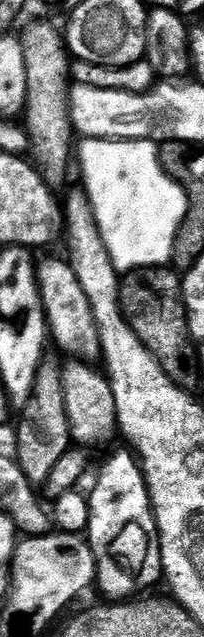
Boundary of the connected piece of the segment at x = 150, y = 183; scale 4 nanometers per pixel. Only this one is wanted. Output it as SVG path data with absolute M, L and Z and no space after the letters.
M83 139L77 147L77 163L79 159L79 167L83 170L83 183L81 183L82 190L87 192L91 208L95 214L95 220L99 226L101 237L105 241L105 247L109 249L109 257L113 261L113 265L121 273L130 273L139 271L143 267L150 267L158 269L162 263L171 263L175 254L175 239L179 236L179 230L183 224L183 218L187 215L187 192L184 184L179 183L174 174L168 172L164 167L161 158L161 151L156 144L152 143L149 139Z

